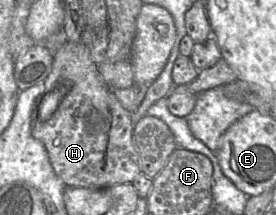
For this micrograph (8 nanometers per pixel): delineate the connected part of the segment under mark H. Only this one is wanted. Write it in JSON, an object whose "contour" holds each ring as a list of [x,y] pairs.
{"contour":[[[66,41],[53,55],[52,68],[43,82],[44,94],[53,87],[64,93],[62,100],[47,121],[41,121],[37,110],[32,113],[32,135],[46,148],[51,165],[65,186],[92,189],[108,188],[117,184],[132,183],[141,173],[135,150],[131,112],[125,109],[110,87],[103,81],[90,56],[89,49],[82,42]]]}

